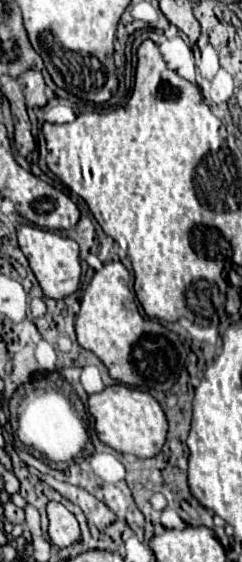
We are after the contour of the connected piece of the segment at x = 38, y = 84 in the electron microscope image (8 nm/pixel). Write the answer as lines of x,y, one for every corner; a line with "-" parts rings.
25,71
21,75
21,85
25,99
27,99
27,107
45,107
47,97
45,97
45,81
43,75
39,71

